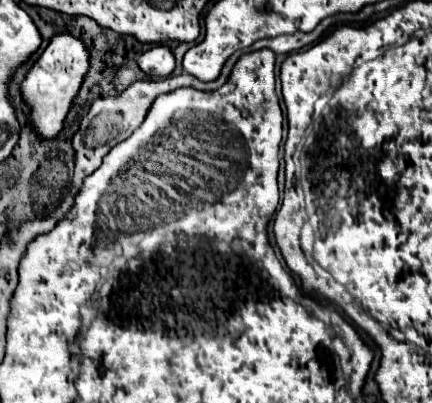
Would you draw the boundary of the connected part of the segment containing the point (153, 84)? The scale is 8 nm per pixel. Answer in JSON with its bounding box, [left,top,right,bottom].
[82,74,204,142]

